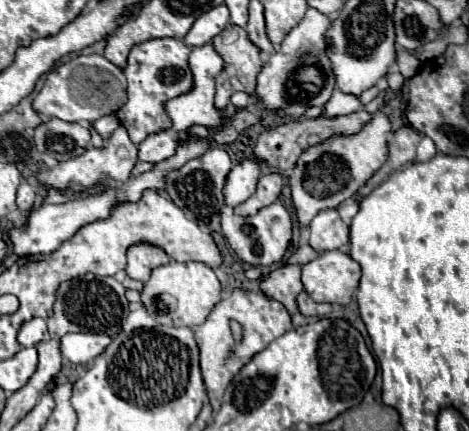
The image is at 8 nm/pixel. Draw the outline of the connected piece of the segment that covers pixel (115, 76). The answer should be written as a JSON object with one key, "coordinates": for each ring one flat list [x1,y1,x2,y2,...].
{"coordinates":[[89,54,89,56,77,56,57,68,53,68,47,74,45,86,35,96,33,108,41,116,47,116,47,118,61,118,65,122,93,122,101,116,115,114,117,108,121,108,121,104,125,104,125,100,127,100,127,82,125,82,123,70,117,68,115,64,111,64,103,54]]}

